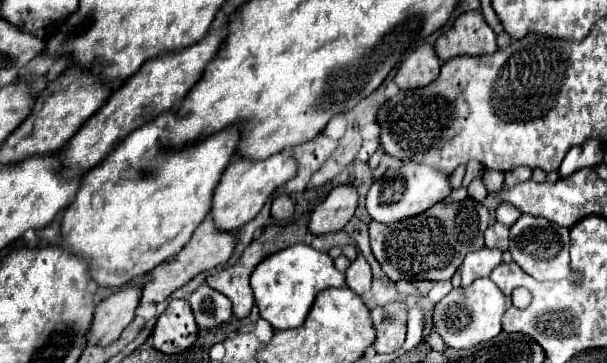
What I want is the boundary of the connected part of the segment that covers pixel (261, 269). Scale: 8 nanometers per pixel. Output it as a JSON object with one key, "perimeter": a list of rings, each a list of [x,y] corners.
{"perimeter":[[[298,243],[262,259],[262,263],[258,263],[250,275],[250,287],[254,291],[262,319],[266,319],[274,329],[294,329],[304,323],[314,297],[322,289],[344,287],[344,273],[334,267],[334,261],[328,253]]]}

